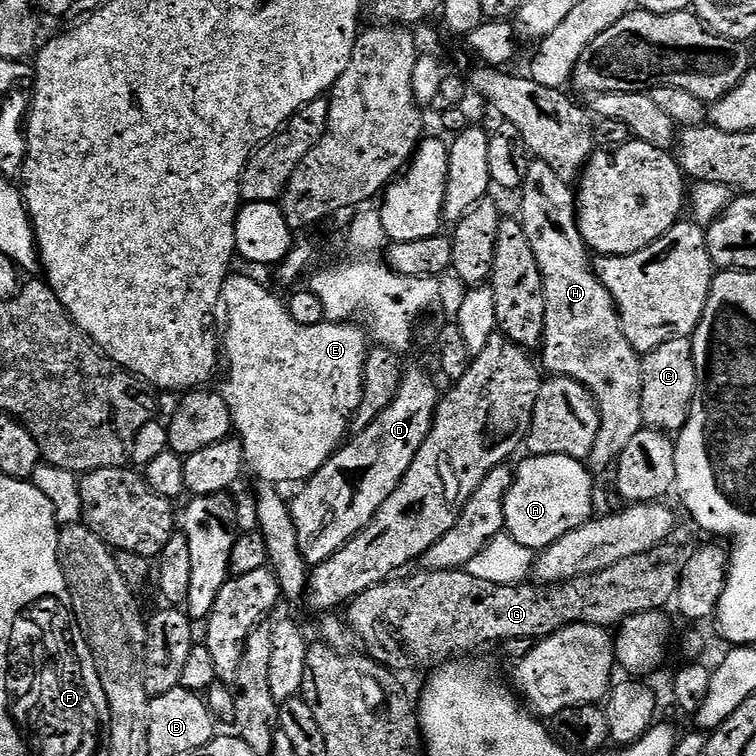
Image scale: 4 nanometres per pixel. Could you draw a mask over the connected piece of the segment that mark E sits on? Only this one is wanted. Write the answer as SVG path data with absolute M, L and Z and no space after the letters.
M228 275L221 299L226 308L228 304L228 330L222 338L223 355L224 352L228 355L228 381L222 387L222 395L226 398L226 406L230 406L235 435L244 446L245 465L257 476L257 481L265 484L281 486L306 482L349 435L352 417L362 402L369 337L356 322L294 322L287 303L248 276Z

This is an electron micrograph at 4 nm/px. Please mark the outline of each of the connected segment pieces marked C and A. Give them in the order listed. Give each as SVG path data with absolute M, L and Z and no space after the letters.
M675 335L653 352L645 352L642 356L644 373L642 374L642 418L645 425L658 432L678 434L686 426L688 415L692 409L692 400L696 397L696 367L692 353L692 341L689 337Z
M529 455L527 459L521 462L520 469L515 469L510 494L506 494L504 527L514 542L543 550L570 530L593 519L592 476L581 461L569 456Z

